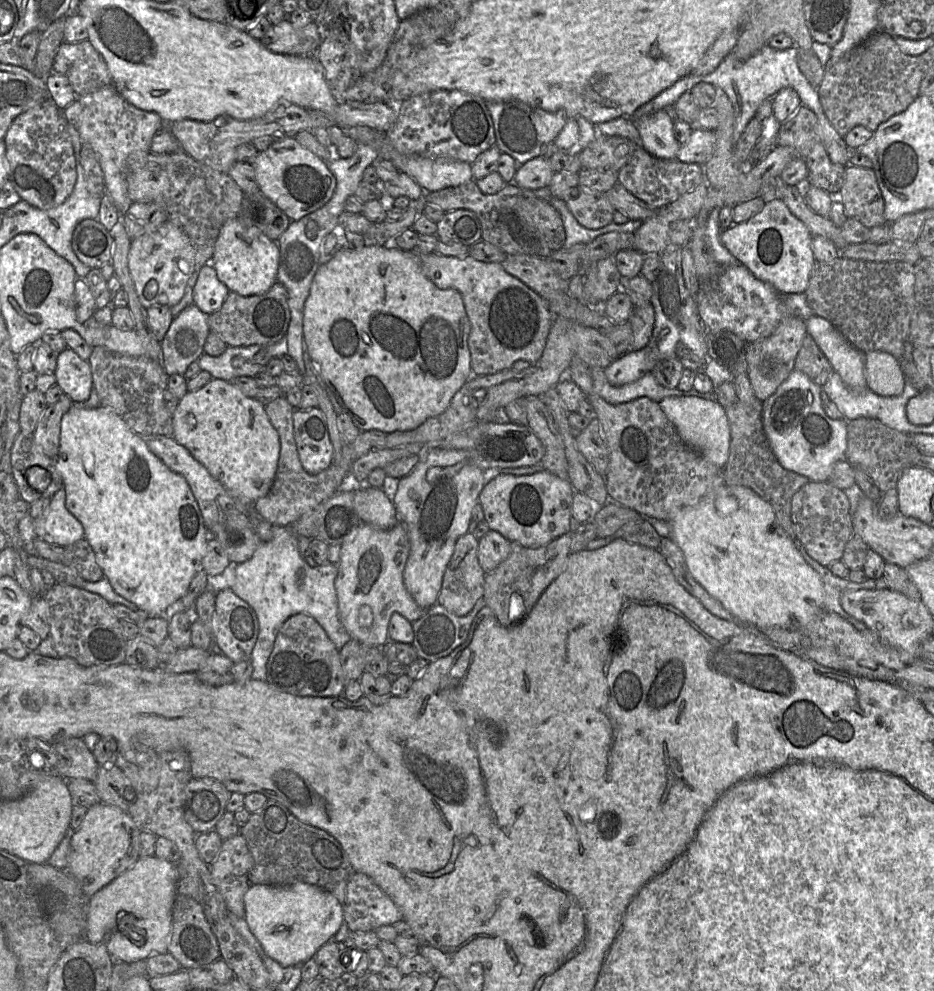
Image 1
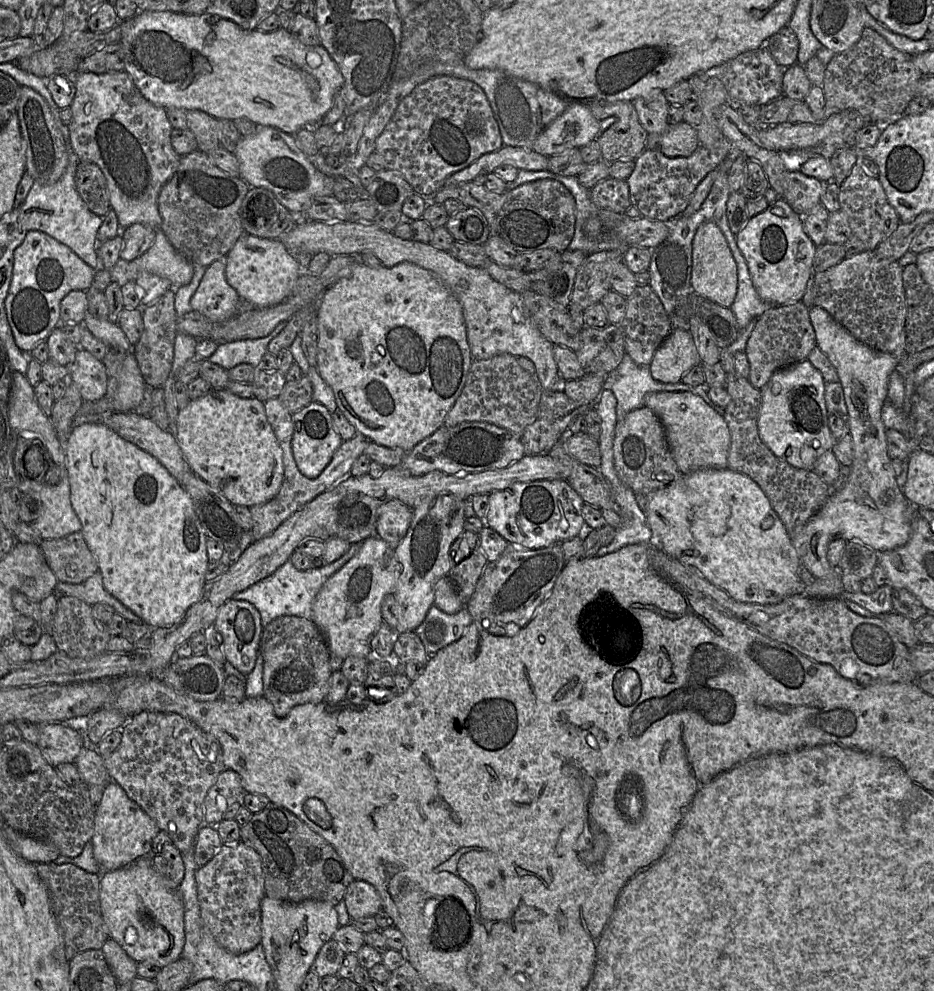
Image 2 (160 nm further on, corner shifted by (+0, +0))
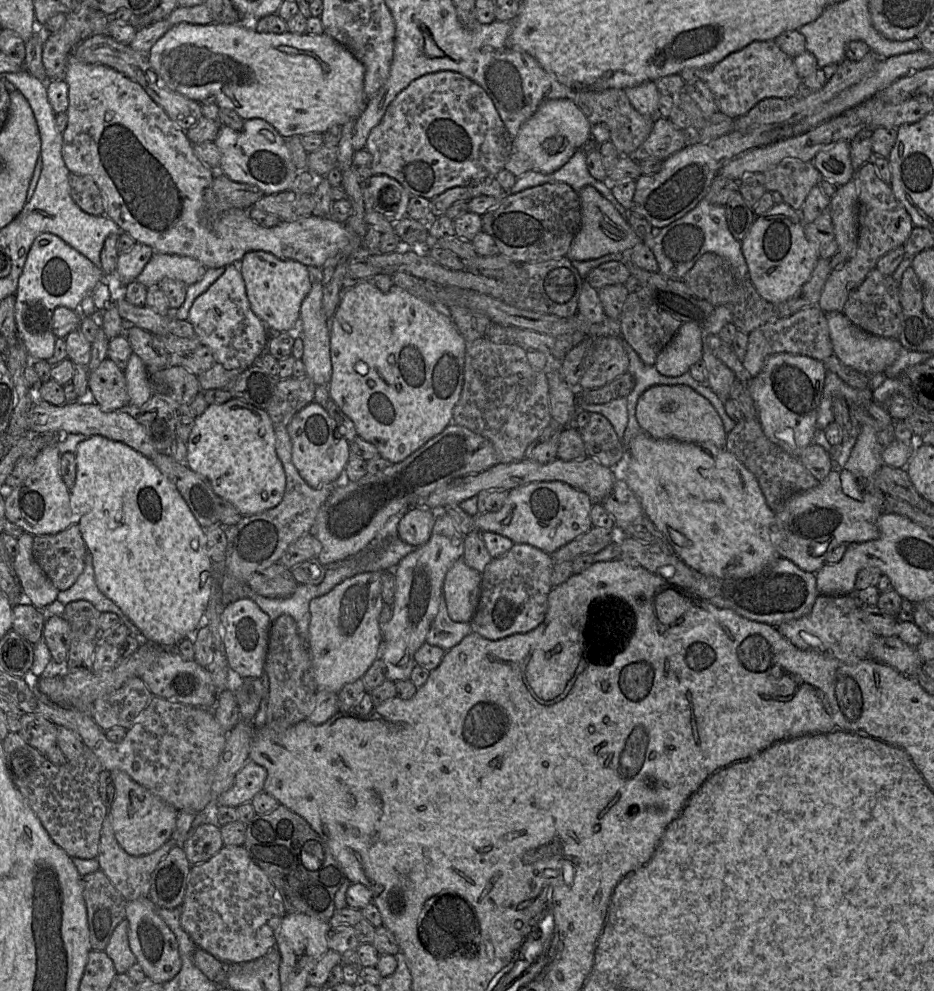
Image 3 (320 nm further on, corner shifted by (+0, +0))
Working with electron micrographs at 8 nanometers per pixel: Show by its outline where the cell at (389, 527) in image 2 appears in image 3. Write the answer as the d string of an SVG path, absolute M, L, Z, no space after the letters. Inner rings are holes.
M426 508L410 509L398 523L397 536L414 547L425 544L431 536L436 513Z

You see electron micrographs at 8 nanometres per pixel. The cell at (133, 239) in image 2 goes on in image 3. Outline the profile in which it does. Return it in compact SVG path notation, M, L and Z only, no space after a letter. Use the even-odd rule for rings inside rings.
M136 242L127 252L122 252L118 255L117 268L115 271L115 282L121 286L118 291L122 291L122 287L136 280L137 276L143 271L146 264L151 259L154 250L144 243Z

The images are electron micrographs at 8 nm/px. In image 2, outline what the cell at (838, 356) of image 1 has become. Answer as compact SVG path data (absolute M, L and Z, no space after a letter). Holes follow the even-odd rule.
M811 307L809 317L815 332L816 346L837 371L848 411L848 432L853 442L853 461L844 488L831 492L824 505L791 539L801 569L809 571L815 578L823 578L838 571L827 560L827 548L832 540L856 540L876 552L892 550L909 540L911 524L918 515L918 508L905 498L897 484L887 451L886 428L881 419L889 376L899 361L889 353L877 351L856 340L823 308Z

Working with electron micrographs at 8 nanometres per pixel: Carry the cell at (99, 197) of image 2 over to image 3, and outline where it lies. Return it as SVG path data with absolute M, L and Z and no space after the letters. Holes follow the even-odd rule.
M69 173L70 193L74 202L86 213L105 214L105 202L95 181L88 175Z

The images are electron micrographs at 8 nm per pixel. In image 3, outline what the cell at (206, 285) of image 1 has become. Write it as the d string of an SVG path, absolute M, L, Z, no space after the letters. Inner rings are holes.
M233 264L194 300L187 320L201 344L212 350L216 362L229 370L245 370L267 352L269 329L252 311L241 271Z

